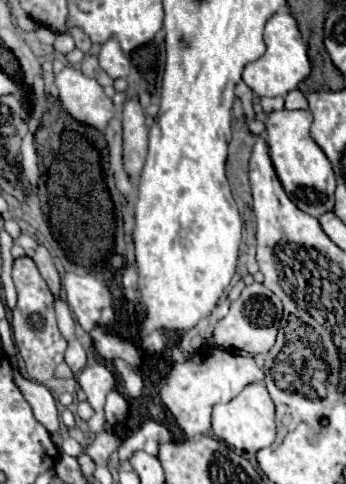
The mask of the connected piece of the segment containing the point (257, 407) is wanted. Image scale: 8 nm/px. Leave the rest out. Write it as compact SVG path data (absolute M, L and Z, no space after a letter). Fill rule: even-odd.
M254 382L248 384L234 400L226 404L218 404L212 412L212 430L218 438L240 452L256 454L260 448L266 448L276 438L276 422L274 422L274 402L264 384Z

